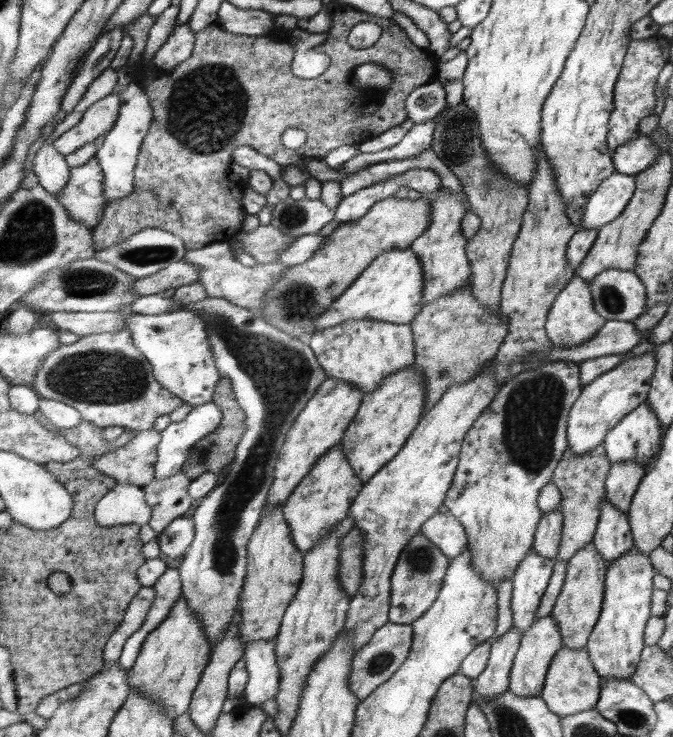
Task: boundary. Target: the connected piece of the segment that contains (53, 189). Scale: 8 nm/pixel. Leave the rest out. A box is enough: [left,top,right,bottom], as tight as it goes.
[33,142,72,196]

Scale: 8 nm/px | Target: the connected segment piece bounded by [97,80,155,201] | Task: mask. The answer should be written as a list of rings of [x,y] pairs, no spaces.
[[[136,80],[122,93],[122,109],[120,119],[112,133],[107,136],[97,158],[105,169],[106,174],[106,196],[110,201],[113,198],[126,198],[135,191],[136,172],[139,164],[142,146],[150,135],[155,112],[150,102],[147,90]]]

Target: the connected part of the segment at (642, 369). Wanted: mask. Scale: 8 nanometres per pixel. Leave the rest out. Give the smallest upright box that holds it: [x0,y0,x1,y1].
[567,351,656,454]

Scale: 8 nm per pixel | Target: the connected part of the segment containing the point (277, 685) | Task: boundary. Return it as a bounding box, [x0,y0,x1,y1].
[245,638,282,706]

